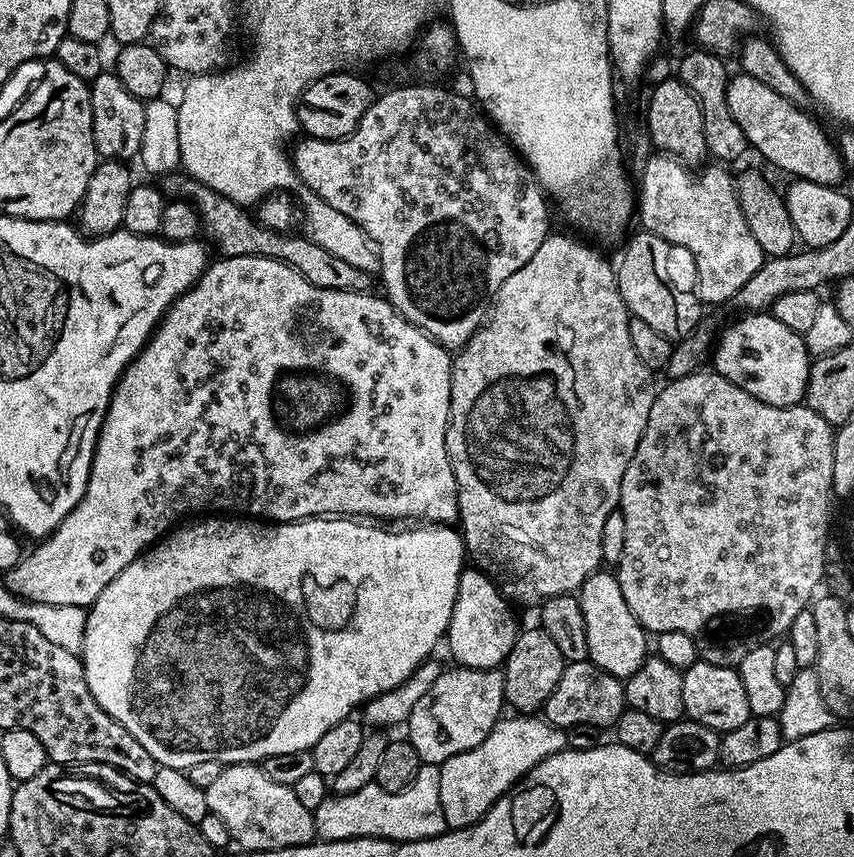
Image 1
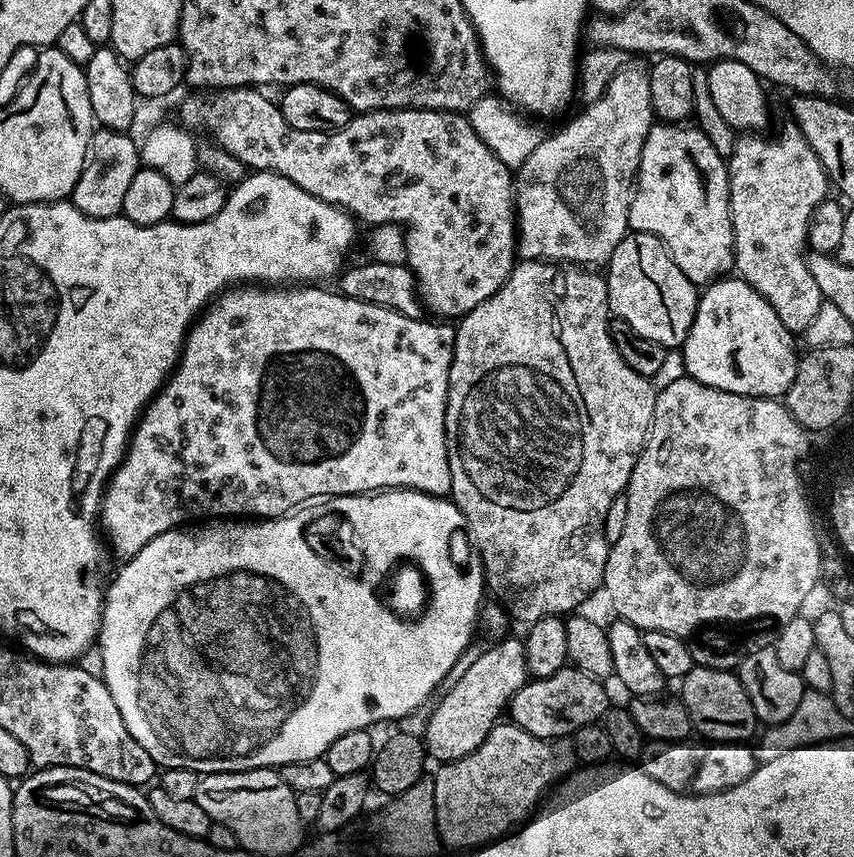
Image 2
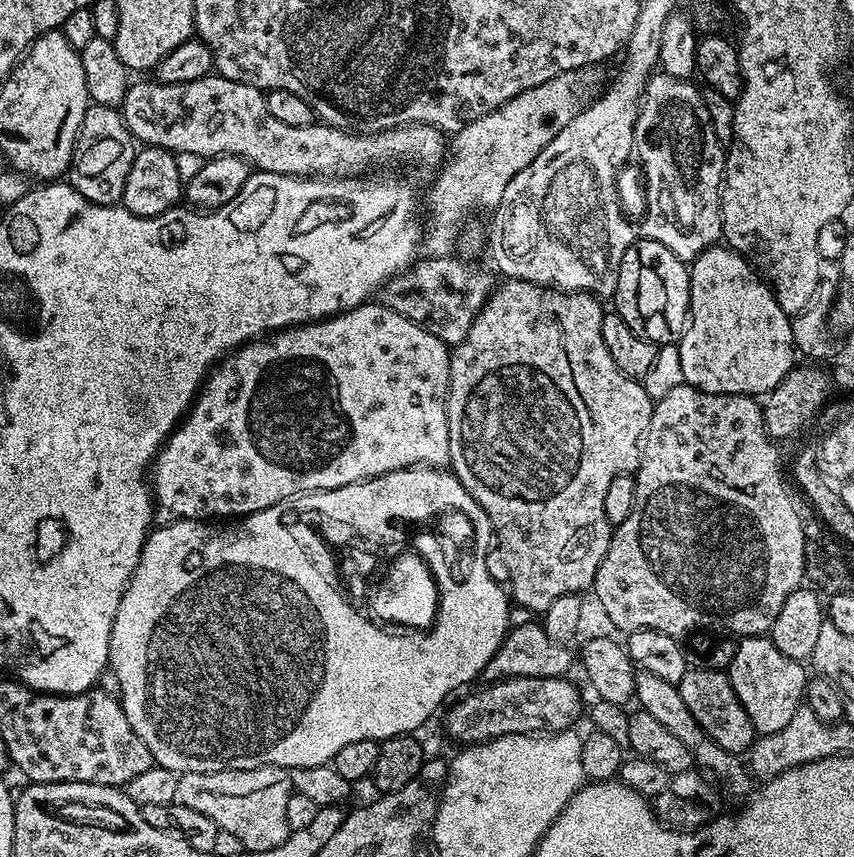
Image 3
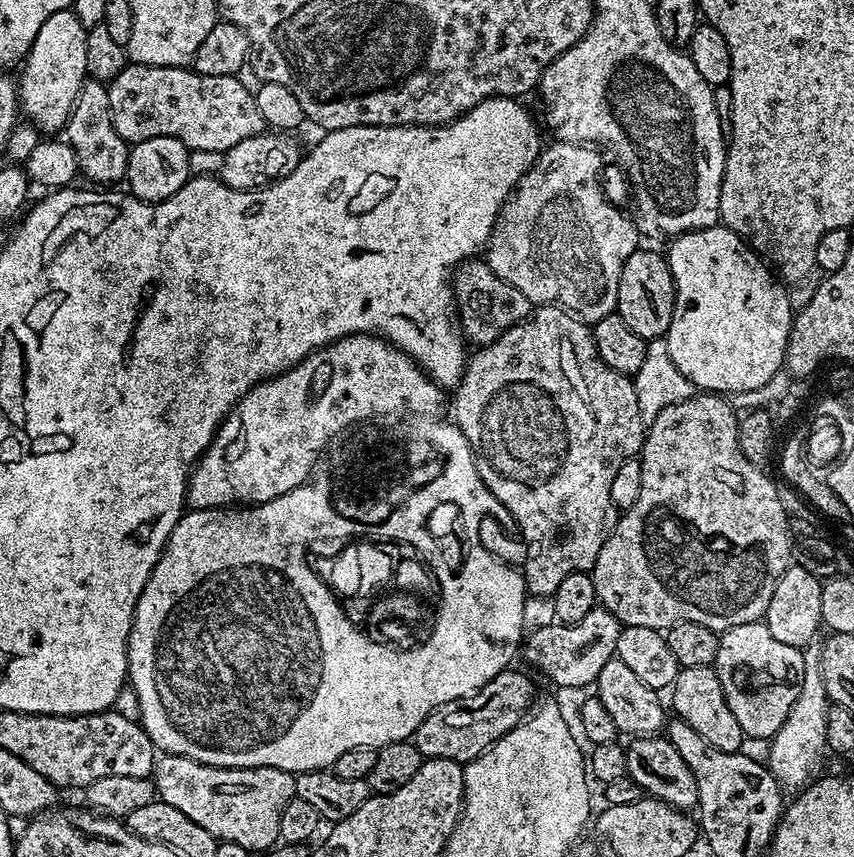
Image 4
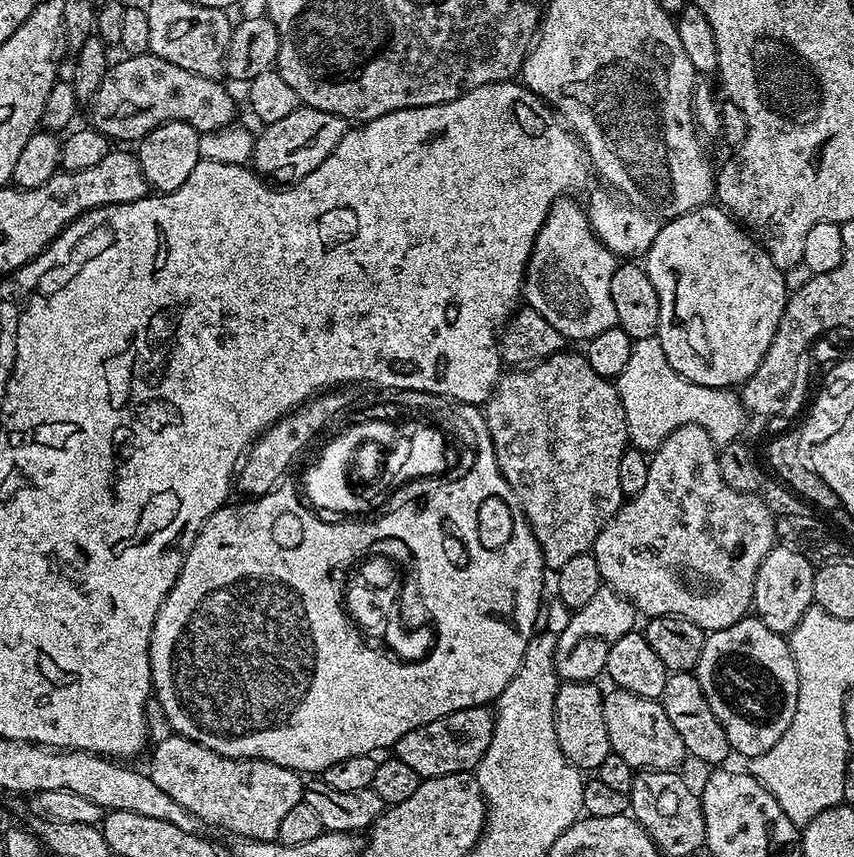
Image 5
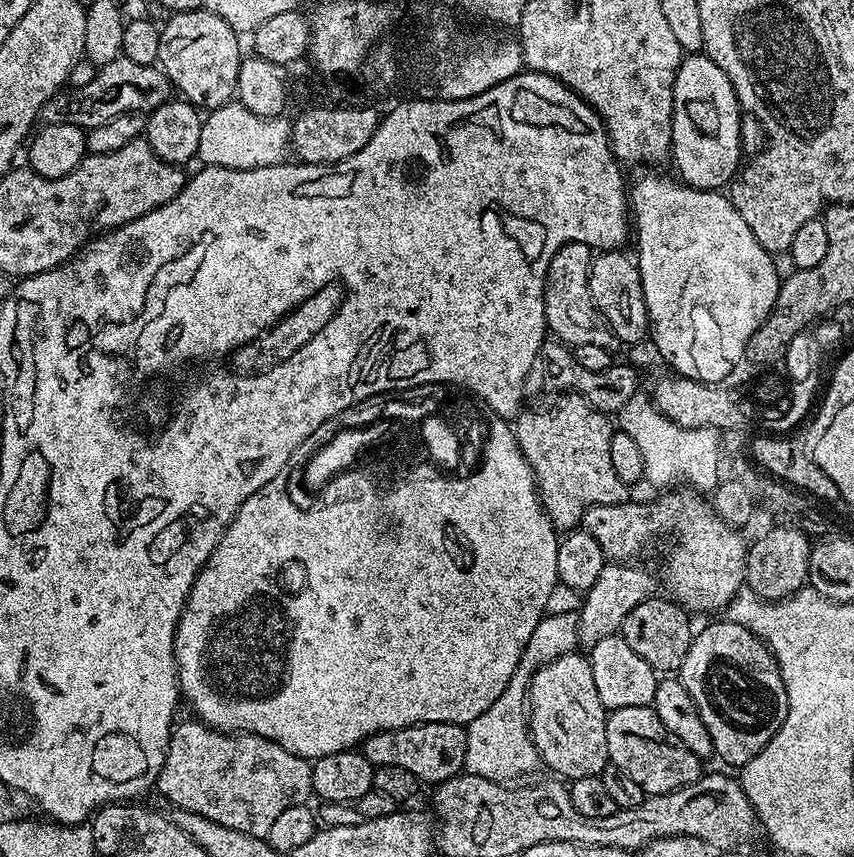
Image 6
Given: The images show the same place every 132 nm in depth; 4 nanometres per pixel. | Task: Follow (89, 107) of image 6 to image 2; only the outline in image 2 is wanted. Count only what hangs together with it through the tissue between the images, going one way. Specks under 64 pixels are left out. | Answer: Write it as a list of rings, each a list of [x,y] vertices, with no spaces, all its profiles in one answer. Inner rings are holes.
[[[255,87],[250,88],[225,88],[212,90],[207,94],[192,94],[180,104],[179,123],[189,130],[201,128],[213,136],[215,147],[223,152],[230,153],[234,159],[240,161],[245,169],[257,172],[277,172],[279,176],[290,178],[294,186],[306,190],[317,196],[322,202],[335,204],[337,208],[343,208],[357,221],[365,220],[372,226],[399,226],[402,229],[403,255],[410,271],[416,275],[416,290],[420,294],[420,303],[425,309],[433,312],[436,318],[459,318],[465,316],[474,306],[478,306],[486,298],[490,298],[506,282],[506,278],[512,273],[518,260],[518,233],[516,230],[516,185],[514,183],[513,169],[503,164],[502,159],[482,142],[474,132],[474,127],[467,115],[459,112],[439,112],[438,110],[426,110],[425,108],[387,108],[377,112],[361,112],[353,115],[352,121],[346,127],[336,132],[315,132],[314,130],[294,130],[286,118],[282,118],[279,107],[272,104],[263,96],[263,91]]]

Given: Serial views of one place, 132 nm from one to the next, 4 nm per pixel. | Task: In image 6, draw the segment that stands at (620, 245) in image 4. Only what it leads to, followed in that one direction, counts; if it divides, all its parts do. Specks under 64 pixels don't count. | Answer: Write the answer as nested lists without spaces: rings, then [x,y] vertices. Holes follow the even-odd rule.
[[[563,244],[558,254],[554,254],[544,283],[544,313],[548,332],[569,346],[589,344],[600,346],[614,354],[621,349],[620,339],[614,335],[611,326],[594,306],[594,298],[590,298],[588,275],[593,259],[593,249],[586,244]]]

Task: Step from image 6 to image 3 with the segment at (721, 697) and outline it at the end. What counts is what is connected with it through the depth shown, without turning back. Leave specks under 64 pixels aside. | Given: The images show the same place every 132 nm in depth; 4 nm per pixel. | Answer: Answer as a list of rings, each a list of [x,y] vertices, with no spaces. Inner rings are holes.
[[[767,635],[746,636],[737,643],[732,665],[726,670],[726,675],[746,714],[750,714],[750,722],[757,733],[782,730],[782,726],[794,718],[805,699],[804,667],[801,661],[786,658],[786,654],[782,654],[782,650],[778,650]]]

